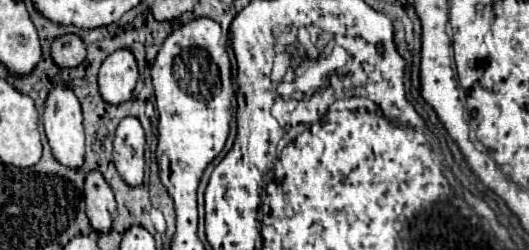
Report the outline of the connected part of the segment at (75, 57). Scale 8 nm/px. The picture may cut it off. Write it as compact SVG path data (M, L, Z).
M76 34L60 36L52 42L52 60L60 68L80 66L86 58L86 46Z

